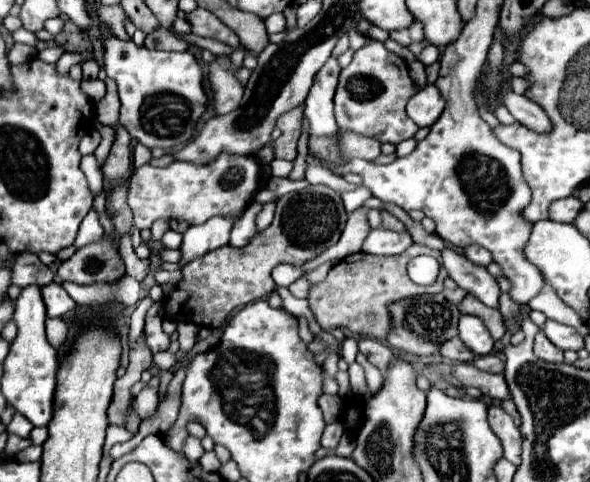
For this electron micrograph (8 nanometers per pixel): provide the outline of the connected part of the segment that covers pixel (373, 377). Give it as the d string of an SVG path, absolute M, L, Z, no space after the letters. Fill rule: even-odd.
M361 352L357 354L357 362L363 366L363 370L365 370L365 378L367 378L367 386L369 386L369 390L371 392L377 392L379 388L381 388L381 384L383 384L383 374L381 374L381 370L377 370Z

